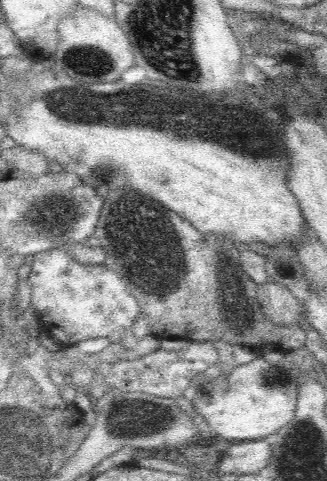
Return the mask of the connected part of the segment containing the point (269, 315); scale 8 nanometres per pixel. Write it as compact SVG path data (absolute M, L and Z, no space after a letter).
M262 282L258 284L258 302L260 310L266 316L266 320L274 322L276 326L294 326L300 322L302 306L292 296L288 286L278 282Z

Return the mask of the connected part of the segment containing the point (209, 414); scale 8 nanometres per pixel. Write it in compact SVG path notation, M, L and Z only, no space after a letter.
M256 358L250 364L234 366L224 384L210 382L212 390L206 392L204 386L196 390L194 412L206 418L206 426L226 440L264 440L266 436L278 434L286 428L298 408L298 388L302 382L302 370L284 360L282 364L272 364L264 358Z

